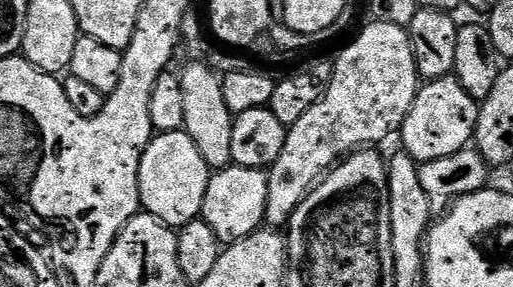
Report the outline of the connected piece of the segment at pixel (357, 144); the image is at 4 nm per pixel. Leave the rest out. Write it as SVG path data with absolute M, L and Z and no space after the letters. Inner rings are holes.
M369 22L369 25L354 38L353 44L342 50L341 57L336 57L327 94L286 131L283 151L268 171L269 190L265 224L273 230L284 229L314 184L342 158L366 146L377 146L380 140L387 139L392 132L394 135L407 118L411 102L415 102L417 97L418 87L415 54L411 50L408 31L394 24Z

